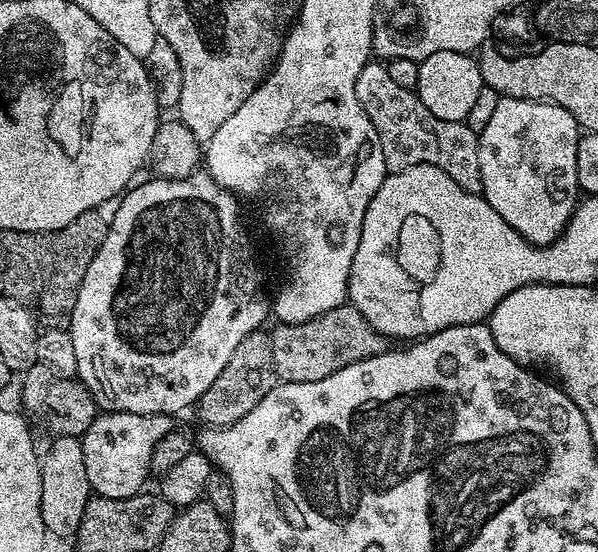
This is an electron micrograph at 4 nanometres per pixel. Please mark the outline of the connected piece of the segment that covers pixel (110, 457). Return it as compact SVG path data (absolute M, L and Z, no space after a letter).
M99 412L92 427L80 440L84 451L84 471L88 471L88 483L97 496L108 499L128 499L143 492L146 477L151 476L150 464L156 443L171 432L171 418L163 415L132 415L131 413Z

